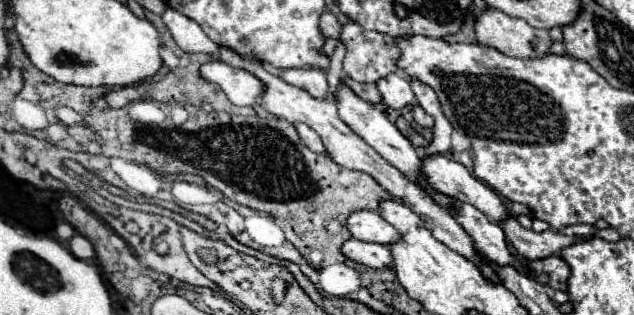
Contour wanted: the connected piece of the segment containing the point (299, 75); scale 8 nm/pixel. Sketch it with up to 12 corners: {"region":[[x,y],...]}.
{"region":[[263,63],[269,73],[325,97],[327,79],[321,69],[279,69]]}

